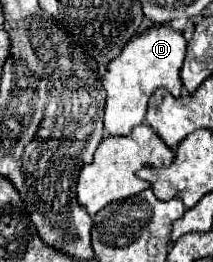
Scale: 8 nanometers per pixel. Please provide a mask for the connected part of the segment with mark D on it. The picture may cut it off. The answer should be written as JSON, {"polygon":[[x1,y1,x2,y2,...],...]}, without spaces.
{"polygon":[[155,24,135,36,117,60,107,66,107,74,103,78,103,86,107,90,105,104,105,128,111,136,127,136,135,126,143,124,145,110,153,90,163,86,173,96,181,94,181,66,187,52,187,40,179,30,173,30,165,24]]}

